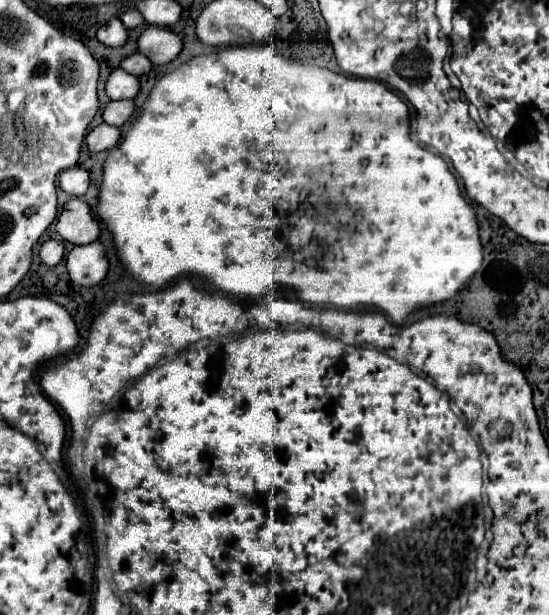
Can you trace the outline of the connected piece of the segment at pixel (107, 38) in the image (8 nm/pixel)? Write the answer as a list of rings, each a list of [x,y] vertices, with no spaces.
[[[110,18],[106,24],[102,24],[96,32],[96,38],[104,44],[104,46],[122,46],[128,40],[128,30],[126,26],[122,26],[120,18]]]

